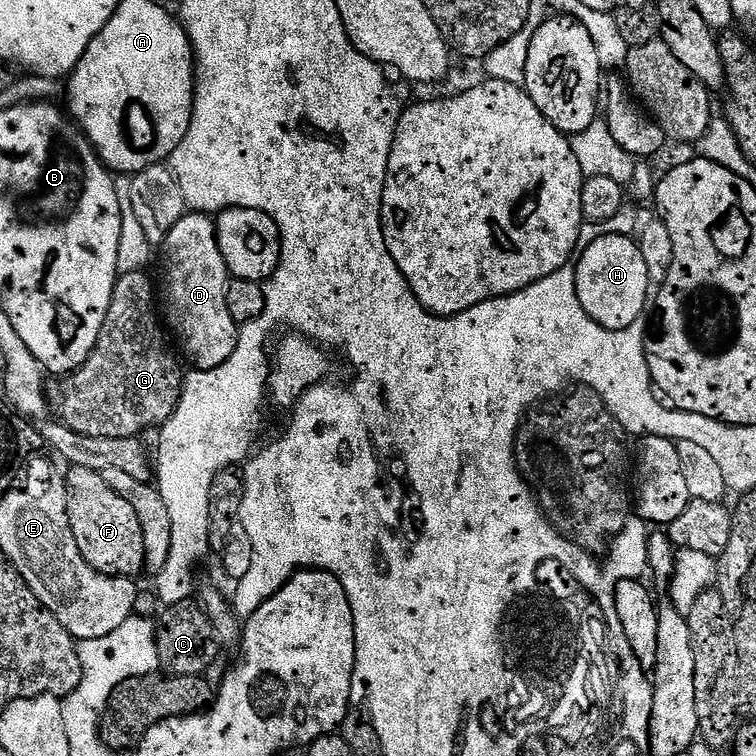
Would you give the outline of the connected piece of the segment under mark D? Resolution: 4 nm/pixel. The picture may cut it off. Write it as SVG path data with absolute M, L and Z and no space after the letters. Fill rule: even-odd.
M189 211L170 230L162 245L164 251L164 300L168 303L166 324L180 339L179 351L192 359L191 367L214 370L234 354L238 326L226 307L230 273L222 258L216 237L216 222L211 215Z

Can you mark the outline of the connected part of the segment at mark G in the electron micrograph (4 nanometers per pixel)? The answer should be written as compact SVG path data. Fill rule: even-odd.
M144 270L125 272L117 279L106 322L102 322L102 330L90 358L86 358L86 362L75 372L63 377L64 401L60 404L58 416L66 427L78 434L92 435L94 438L136 438L141 435L139 432L162 425L180 402L182 369L176 365L177 353L168 349L161 317L160 320L156 317L156 304L152 301L152 284L148 281L148 274Z

